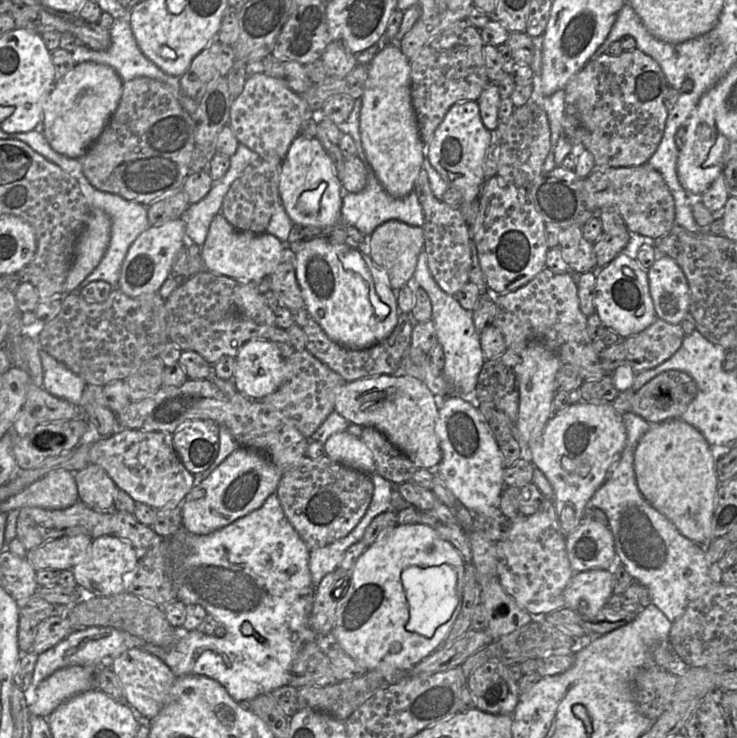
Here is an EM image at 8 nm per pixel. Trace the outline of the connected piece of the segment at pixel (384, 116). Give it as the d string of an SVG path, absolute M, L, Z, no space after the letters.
M399 42L388 43L369 64L362 105L359 111L359 127L338 124L342 133L352 136L357 155L367 172L373 169L385 191L396 198L406 196L414 189L415 181L423 168L426 144L421 140L419 126L411 99L411 63L402 53Z

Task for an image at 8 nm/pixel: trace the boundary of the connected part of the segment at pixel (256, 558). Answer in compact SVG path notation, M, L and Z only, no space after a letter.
M376 472L369 475L373 482L373 494L365 515L348 535L321 548L307 548L286 518L276 492L269 495L260 508L212 534L187 534L186 547L189 548L189 555L180 567L172 572L177 600L186 606L201 605L218 624L224 625L225 636L219 638L198 630L186 631L181 626L176 628L180 629L180 638L174 644L158 647L113 627L76 629L54 647L38 655L31 684L24 692L28 706L35 702L37 686L55 671L75 665L111 667L110 660L133 648L144 650L161 659L177 678L197 674L216 680L237 703L243 700L251 701L259 694L271 693L280 686L288 685L290 666L295 656L306 642L313 641L318 636L310 626L315 588L326 574L340 566L346 550L362 539L371 521L377 515L392 510L391 493L396 489L396 485Z

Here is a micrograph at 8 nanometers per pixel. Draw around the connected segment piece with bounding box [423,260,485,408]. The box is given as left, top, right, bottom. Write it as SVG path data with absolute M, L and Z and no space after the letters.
M425 260L425 269L427 271L424 275L426 286L423 286L423 289L431 301L431 320L435 326L437 343L442 346L444 353L443 374L456 391L453 395L461 396L478 408L478 401L473 395L485 358L480 346L480 334L474 327L472 311L462 308L455 296L447 294L439 287L429 270L428 260Z

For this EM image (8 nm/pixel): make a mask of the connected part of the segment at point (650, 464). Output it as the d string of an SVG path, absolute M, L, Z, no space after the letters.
M679 418L651 424L634 453L636 483L643 497L666 516L686 537L702 546L711 539L711 522L719 482L715 471L716 452L699 430Z

